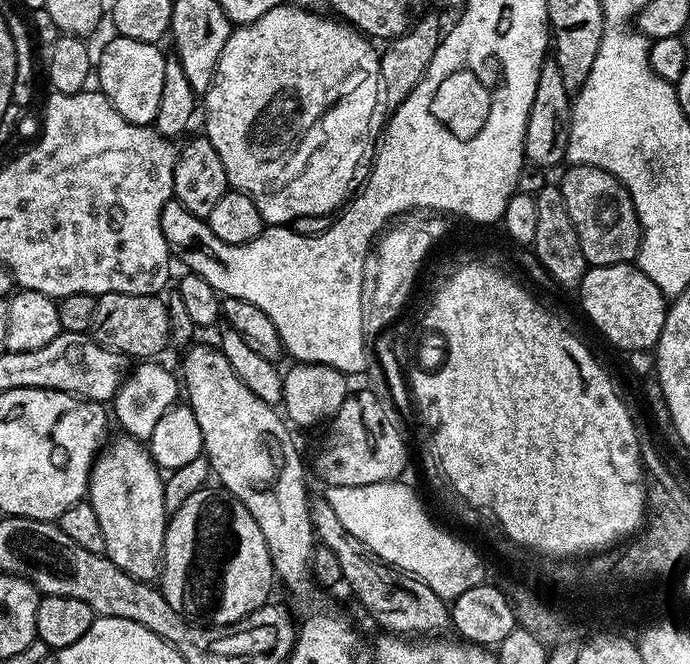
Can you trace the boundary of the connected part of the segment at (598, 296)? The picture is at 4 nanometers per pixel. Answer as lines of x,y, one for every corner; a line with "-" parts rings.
635,263
589,267
580,283
578,295
585,314
610,343
628,348
629,353
655,349
670,304
662,290
658,290
658,286
654,286
654,282
650,282

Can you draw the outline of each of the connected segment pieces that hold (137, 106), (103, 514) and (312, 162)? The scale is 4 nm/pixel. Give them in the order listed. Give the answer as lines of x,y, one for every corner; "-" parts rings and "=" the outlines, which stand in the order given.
113,35
112,41
98,52
98,63
94,68
95,79
100,79
98,84
99,91
103,92
104,97
126,118
126,122
135,124
151,125
158,114
158,102
162,102
162,78
166,78
166,53
160,44
150,42
138,42
134,38
=
127,434
121,437
121,440
113,439
96,457
96,462
92,465
92,476
88,479
87,499
94,506
94,514
98,514
102,535
106,537
108,559
134,579
152,582
160,574
160,566
164,559
164,531
168,529
170,515
164,508
165,477
153,460
151,451
141,441
133,440
=
286,2
274,10
268,10
266,14
262,14
262,18
254,22
233,27
226,46
222,46
222,58
218,58
212,85
202,96
205,128
203,131
214,146
214,150
218,150
218,158
222,158
222,166
226,166
229,185
235,191
249,196
254,206
258,206
258,214
262,214
265,225
268,226
288,226
296,222
292,220
304,220
307,216
324,216
332,211
335,213
363,185
370,168
370,160
364,155
367,154
368,143
372,140
372,132
368,127
372,124
376,103
379,105
382,100
381,53
377,50
375,52
372,49
373,41
357,32
351,24
331,15
328,16
319,16
316,10
297,8
295,3

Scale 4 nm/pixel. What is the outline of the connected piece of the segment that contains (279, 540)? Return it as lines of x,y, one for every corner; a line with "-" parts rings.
193,343
183,353
182,388
186,400
188,396
191,419
200,431
203,455
208,457
215,479
217,476
224,483
221,484
223,491
244,503
254,522
258,522
279,583
281,580
294,595
304,596
314,587
313,556
318,541
312,529
304,464
292,441
293,429
273,405
262,402
262,398
234,374
234,366
226,362
219,347
200,343

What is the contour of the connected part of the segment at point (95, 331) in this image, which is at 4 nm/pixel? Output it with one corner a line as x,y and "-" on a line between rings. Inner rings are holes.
102,294
96,297
94,322
90,329
93,340
98,341
104,348
109,348
122,355
135,358
156,358
164,347
169,347
170,318
168,306
159,295
131,296
130,294

